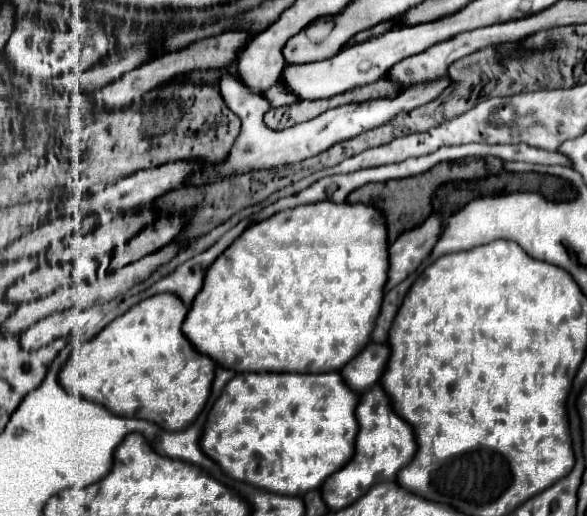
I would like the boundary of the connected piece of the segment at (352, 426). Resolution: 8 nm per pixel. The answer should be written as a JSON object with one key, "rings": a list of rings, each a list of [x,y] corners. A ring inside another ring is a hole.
{"rings":[[[238,373],[234,375],[214,407],[210,409],[204,431],[200,437],[200,449],[206,457],[220,465],[220,469],[256,489],[264,489],[276,495],[302,497],[304,493],[322,487],[328,475],[346,465],[346,459],[354,455],[354,439],[358,423],[354,419],[354,407],[358,395],[350,395],[334,373]]]}

